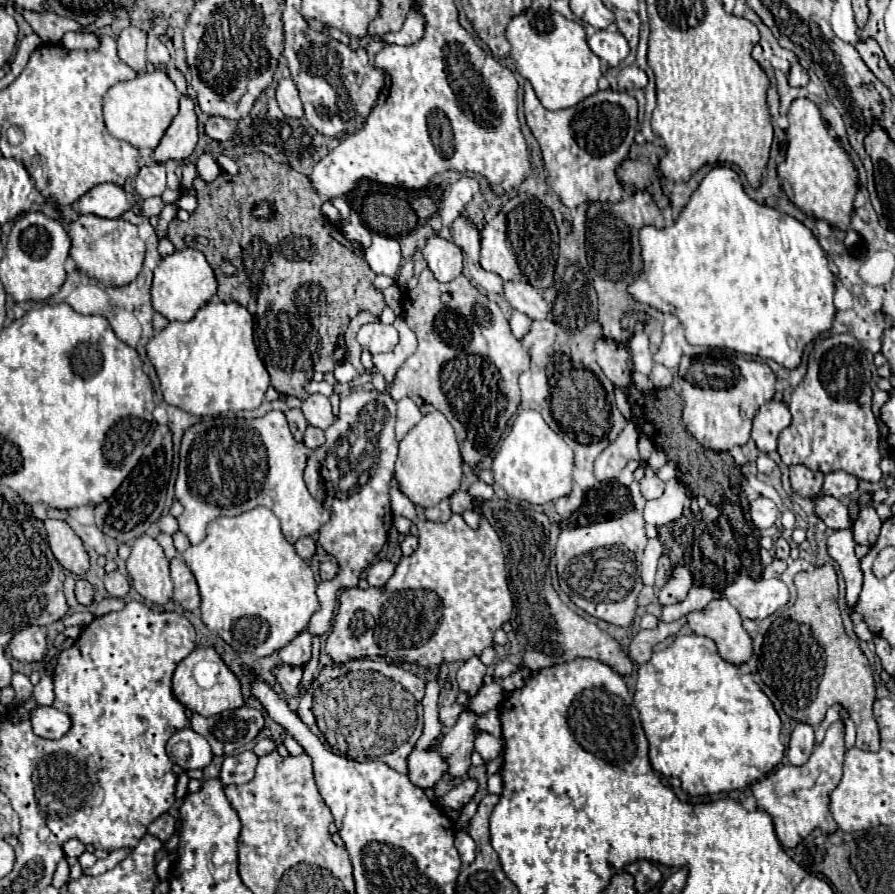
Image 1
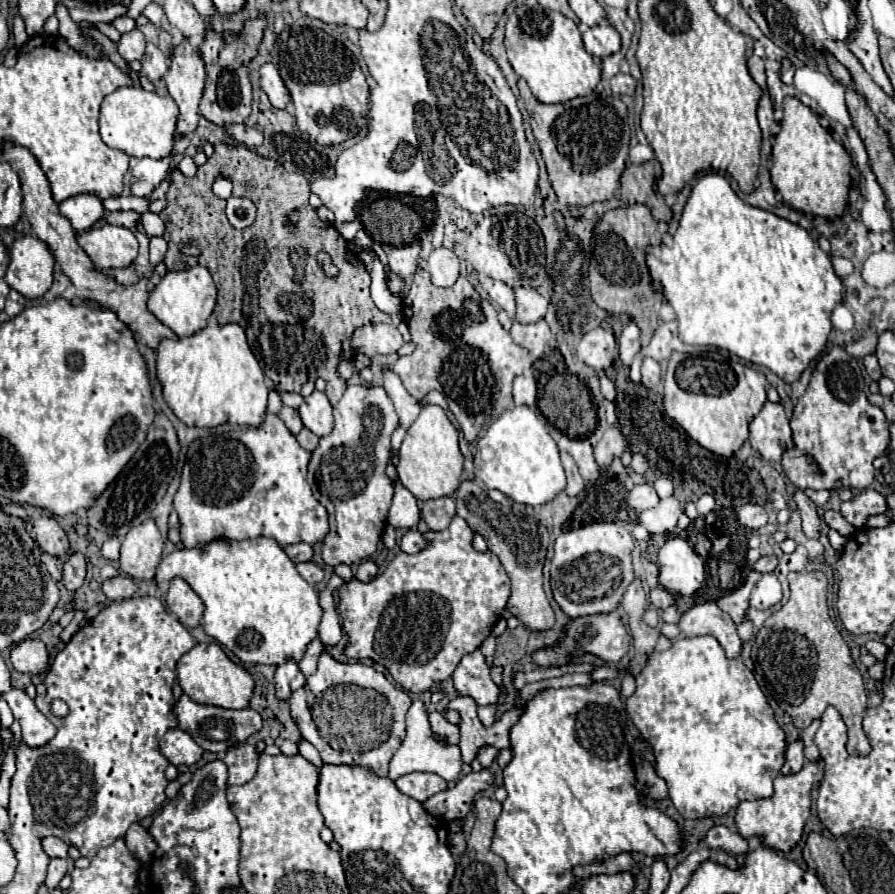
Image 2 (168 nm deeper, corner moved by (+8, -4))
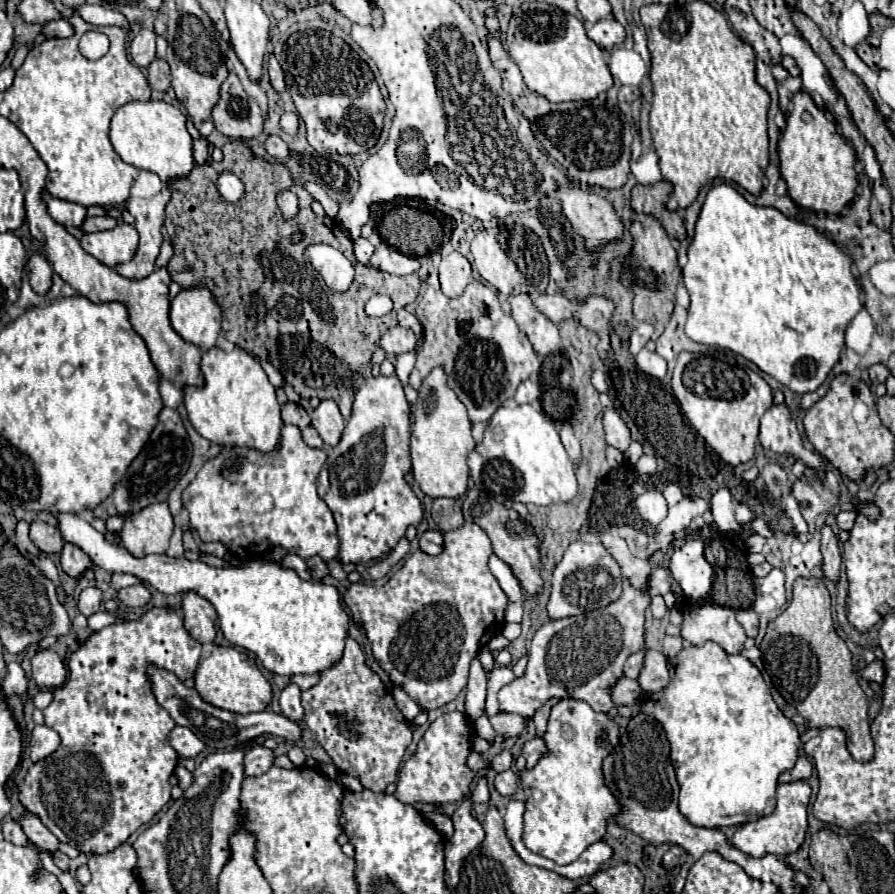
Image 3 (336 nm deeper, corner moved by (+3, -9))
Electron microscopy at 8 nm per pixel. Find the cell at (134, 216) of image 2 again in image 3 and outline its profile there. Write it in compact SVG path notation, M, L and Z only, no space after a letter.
M87 217L83 223L81 223L81 231L83 233L95 233L95 231L105 231L105 229L109 229L109 227L115 227L117 225L117 221L115 219L111 219L111 217Z

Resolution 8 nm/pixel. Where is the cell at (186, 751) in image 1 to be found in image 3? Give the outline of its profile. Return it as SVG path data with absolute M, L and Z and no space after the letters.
M177 725L169 733L169 743L181 757L197 757L205 747L203 741L189 727L181 727L181 725Z

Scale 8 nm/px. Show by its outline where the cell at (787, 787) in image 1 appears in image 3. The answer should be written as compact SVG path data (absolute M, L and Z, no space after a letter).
M793 781L787 785L777 785L777 807L771 815L753 821L753 823L745 823L741 825L733 839L731 845L739 851L743 851L745 855L751 857L763 857L763 855L789 855L793 851L797 851L805 839L805 831L807 831L807 807L809 807L809 797L811 797L811 787L805 781Z

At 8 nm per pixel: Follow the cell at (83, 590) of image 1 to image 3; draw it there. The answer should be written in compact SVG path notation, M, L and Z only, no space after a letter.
M65 543L63 545L63 551L61 551L61 569L71 575L71 577L79 577L85 569L89 569L93 563L91 559L77 547L77 545L71 545L71 543Z

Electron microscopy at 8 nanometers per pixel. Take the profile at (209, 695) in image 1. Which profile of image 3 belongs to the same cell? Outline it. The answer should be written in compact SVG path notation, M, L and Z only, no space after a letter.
M215 647L207 659L199 661L195 671L195 689L207 703L233 713L265 711L273 697L271 685L261 669L247 657L247 653L235 647Z

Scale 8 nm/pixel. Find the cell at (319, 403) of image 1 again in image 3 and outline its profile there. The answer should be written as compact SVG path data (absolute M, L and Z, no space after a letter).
M321 401L319 407L311 411L311 425L319 431L325 445L335 447L343 435L345 419L335 401Z

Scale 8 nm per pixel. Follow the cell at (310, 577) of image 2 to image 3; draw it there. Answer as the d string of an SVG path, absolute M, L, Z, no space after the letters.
M285 555L285 557L281 559L281 565L287 567L287 569L293 569L293 571L295 571L301 579L305 579L305 581L311 579L309 569L307 569L307 563L305 563L301 557L297 557L297 555Z

